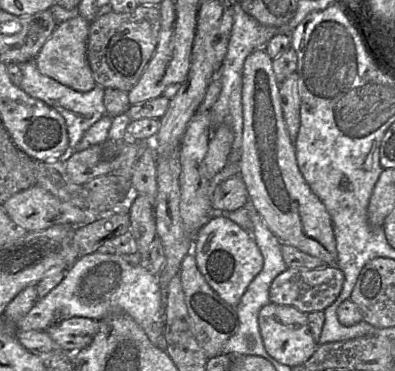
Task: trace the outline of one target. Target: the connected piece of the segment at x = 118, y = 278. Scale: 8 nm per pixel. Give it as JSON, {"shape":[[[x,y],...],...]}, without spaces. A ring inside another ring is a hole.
{"shape":[[[95,251],[77,258],[66,269],[62,281],[45,297],[37,300],[32,309],[16,323],[16,330],[17,332],[46,331],[51,325],[69,318],[85,317],[100,320],[114,312],[128,314],[143,329],[153,345],[165,349],[163,292],[160,288],[159,276],[153,274],[144,263],[131,263],[117,253],[109,254]]]}

